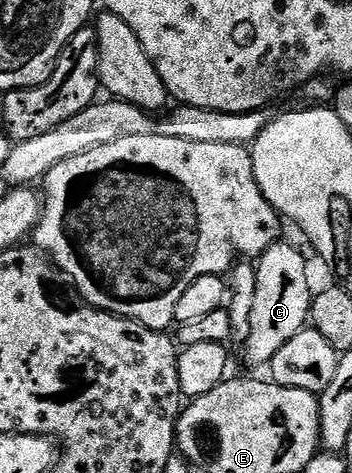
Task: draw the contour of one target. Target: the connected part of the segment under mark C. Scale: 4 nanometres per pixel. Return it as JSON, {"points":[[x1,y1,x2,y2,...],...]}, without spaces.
{"points":[[278,241,260,256,257,268,257,288,255,306,251,309,251,329,243,340,245,355,253,363,268,365,295,337,295,333,306,330,311,319,311,290,309,291,309,271,305,259,286,241]]}

